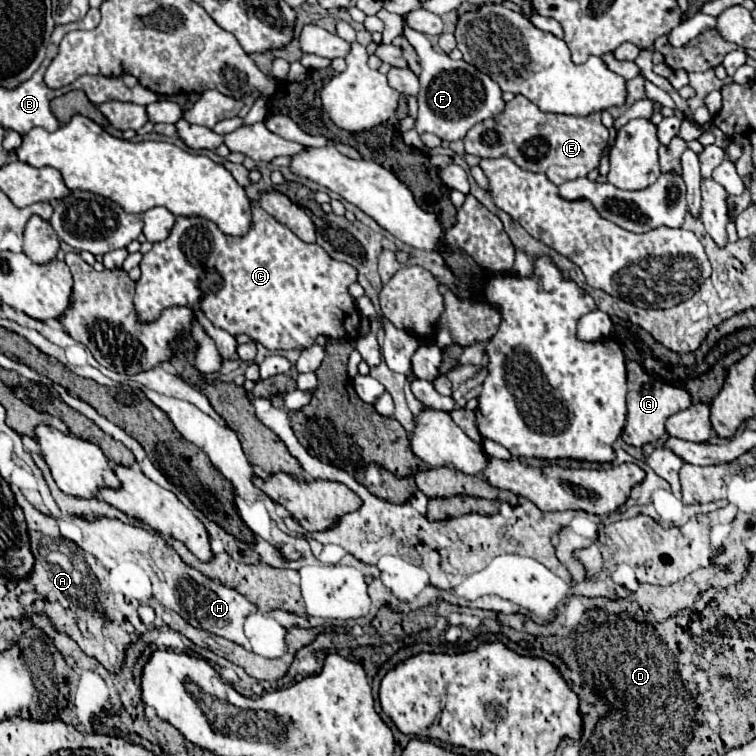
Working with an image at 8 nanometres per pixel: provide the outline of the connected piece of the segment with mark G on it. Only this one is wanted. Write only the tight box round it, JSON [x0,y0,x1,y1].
[622,362,692,448]

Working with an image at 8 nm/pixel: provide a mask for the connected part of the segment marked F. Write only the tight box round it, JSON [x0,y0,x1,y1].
[404,26,506,140]

